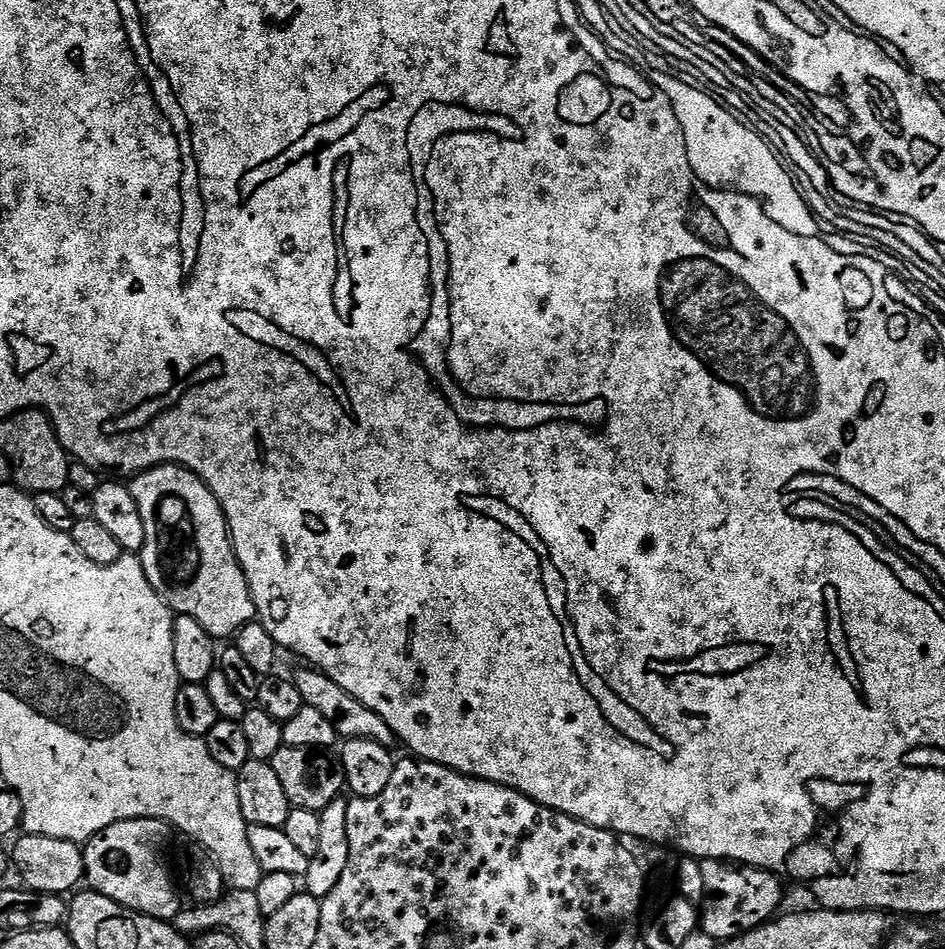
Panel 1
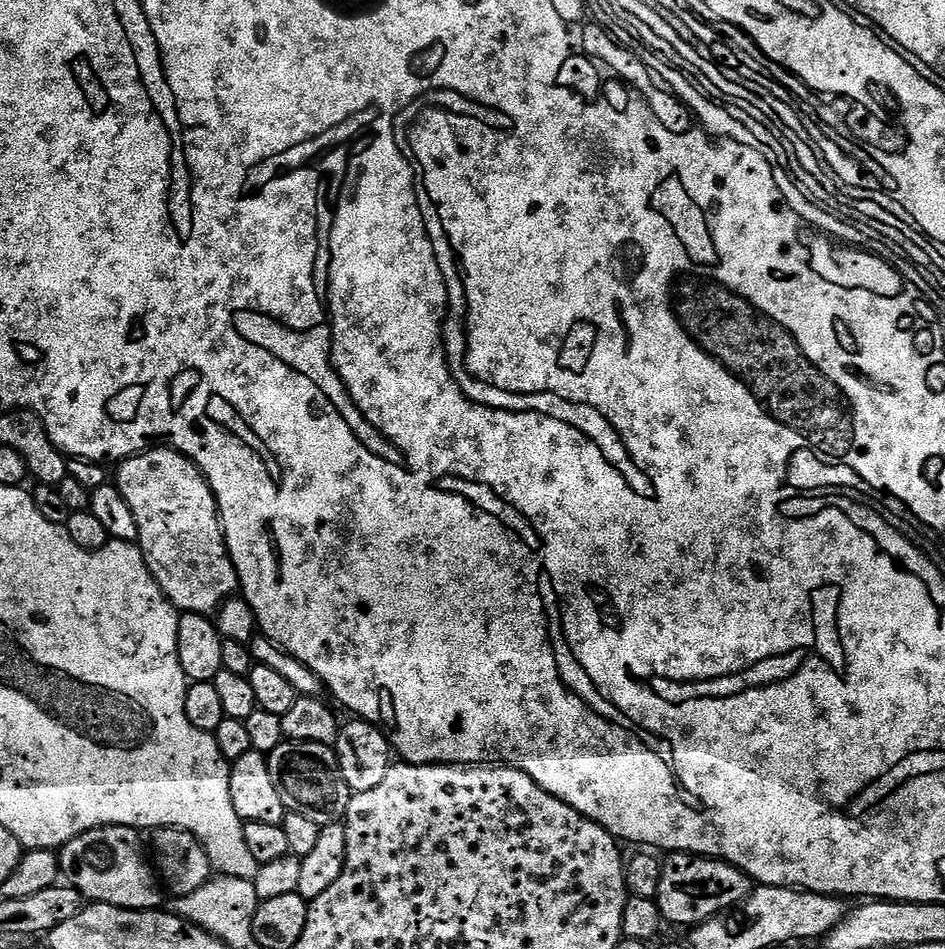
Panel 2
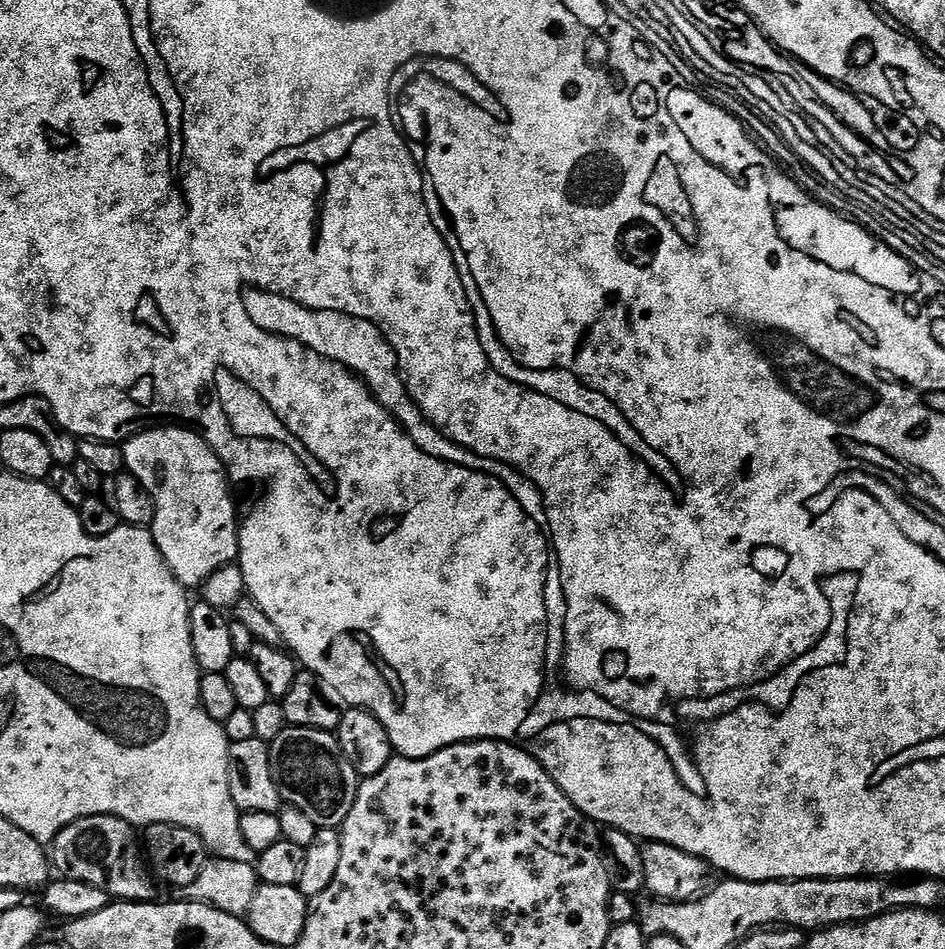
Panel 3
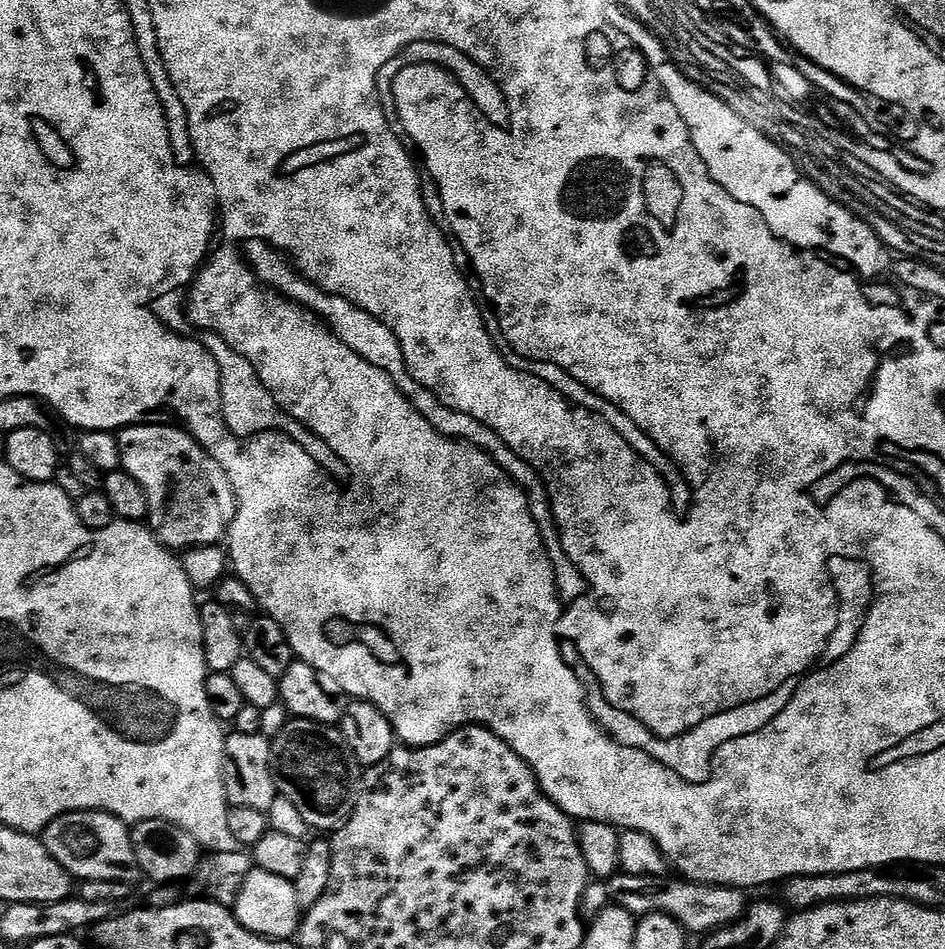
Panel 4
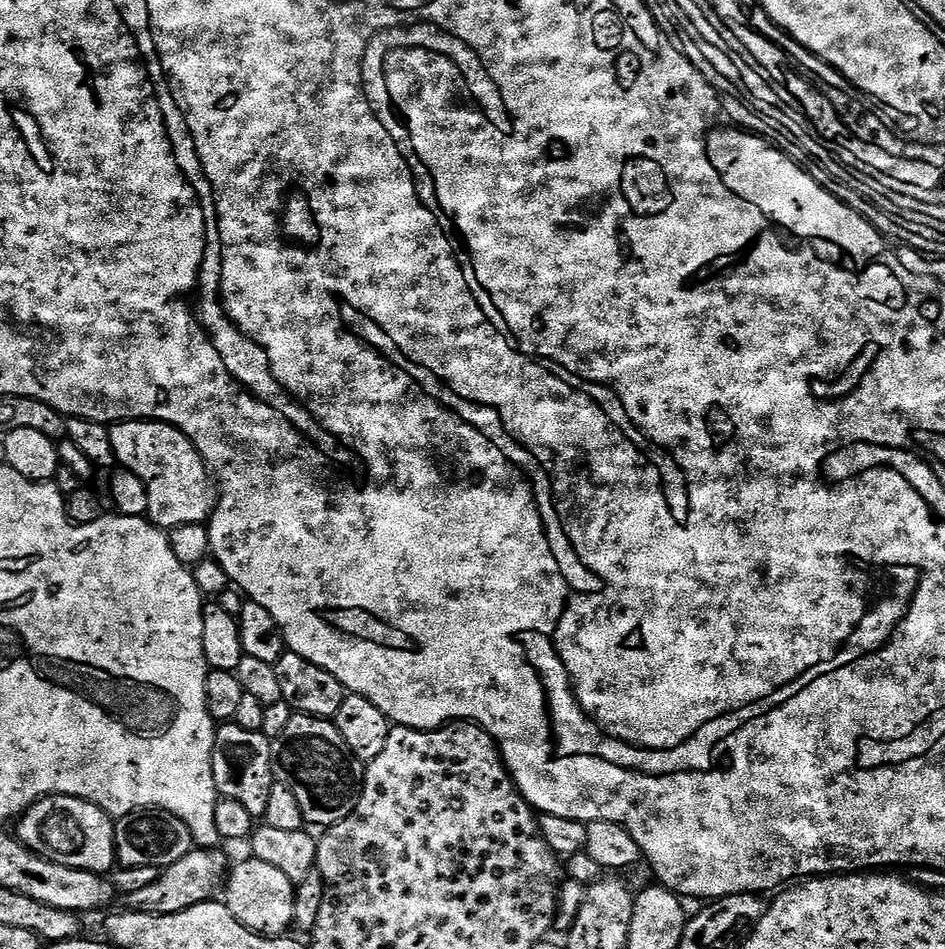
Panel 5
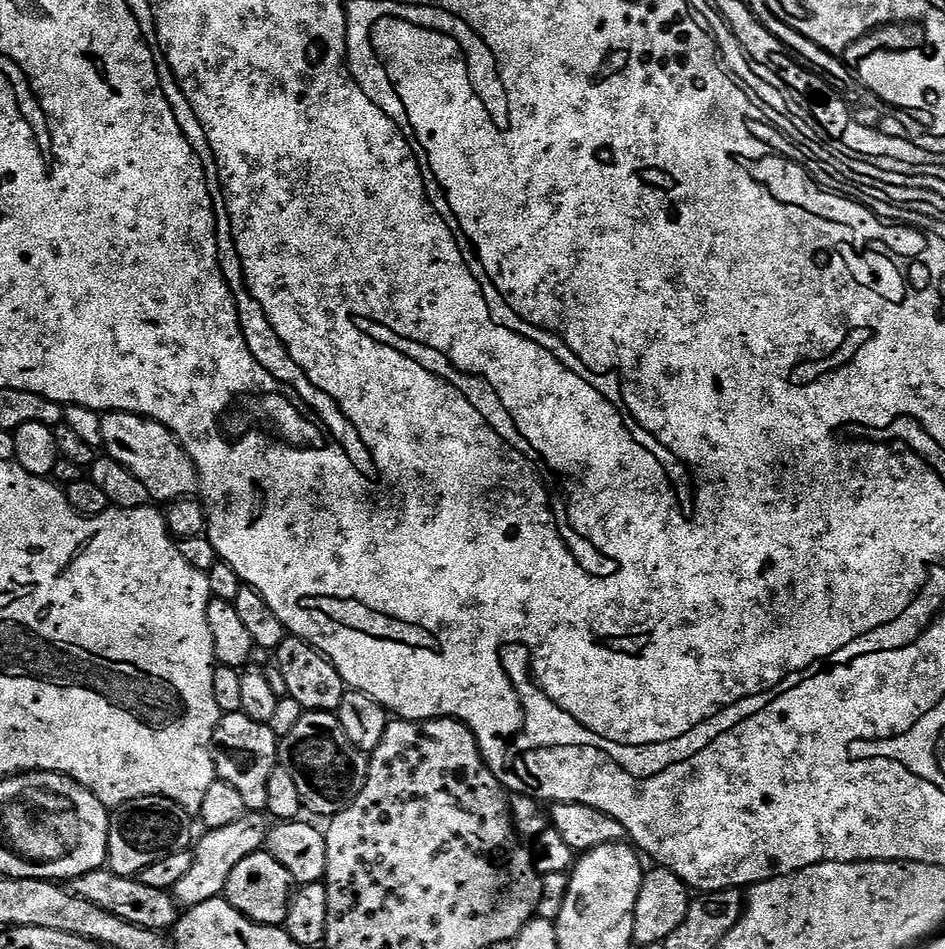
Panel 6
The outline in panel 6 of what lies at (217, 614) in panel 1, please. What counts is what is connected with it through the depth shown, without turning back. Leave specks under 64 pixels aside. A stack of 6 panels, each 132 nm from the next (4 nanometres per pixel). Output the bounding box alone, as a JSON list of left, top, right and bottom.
[101,412,201,501]

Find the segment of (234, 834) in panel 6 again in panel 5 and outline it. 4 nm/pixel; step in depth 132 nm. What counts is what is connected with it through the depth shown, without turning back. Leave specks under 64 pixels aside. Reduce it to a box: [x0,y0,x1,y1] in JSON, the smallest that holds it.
[127,847,230,916]

